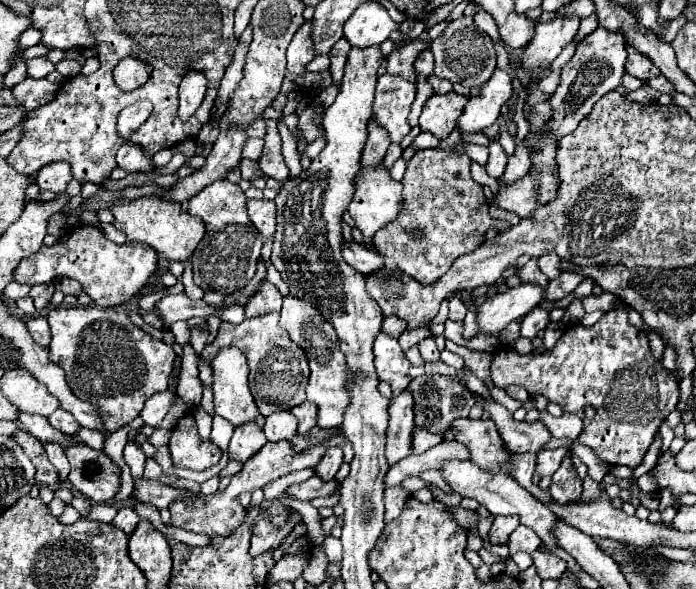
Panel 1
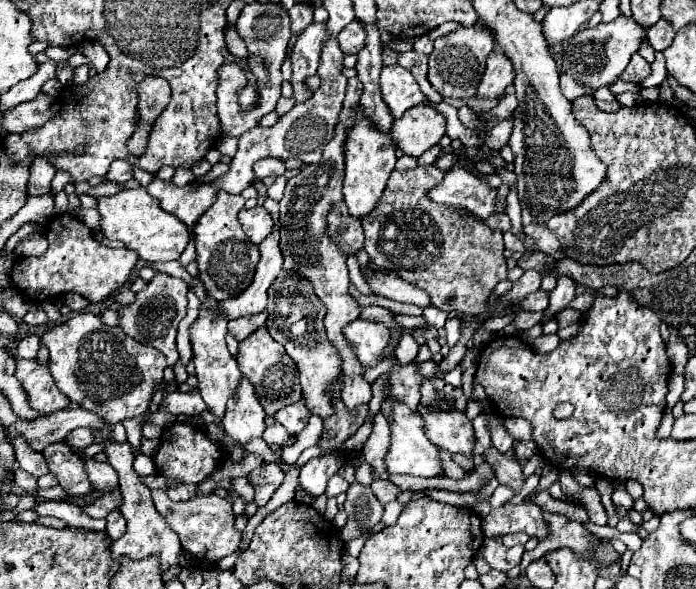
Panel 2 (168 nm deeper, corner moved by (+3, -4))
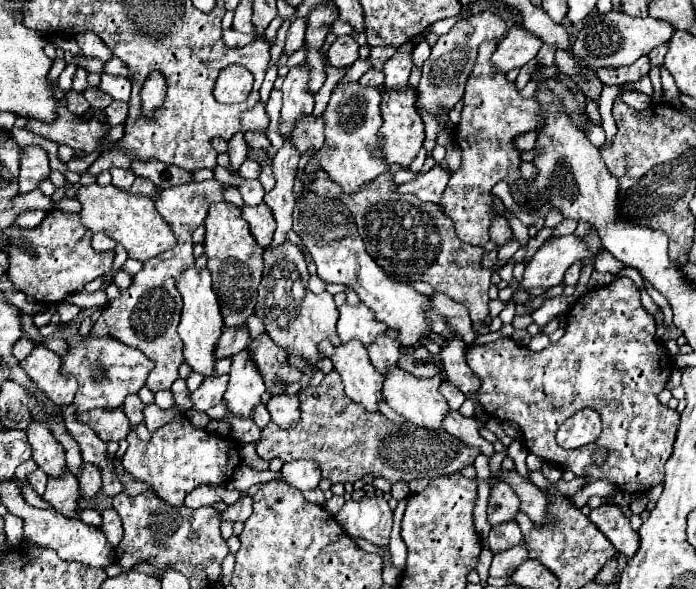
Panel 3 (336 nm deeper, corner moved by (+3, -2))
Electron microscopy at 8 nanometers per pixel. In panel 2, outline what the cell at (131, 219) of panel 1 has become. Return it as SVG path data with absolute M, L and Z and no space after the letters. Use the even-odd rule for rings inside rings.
M145 187L125 189L113 197L97 199L97 209L101 213L101 231L107 239L123 241L125 247L139 253L147 263L165 263L179 259L187 243L191 241L191 231L181 223L179 217L165 213L159 201L151 197Z

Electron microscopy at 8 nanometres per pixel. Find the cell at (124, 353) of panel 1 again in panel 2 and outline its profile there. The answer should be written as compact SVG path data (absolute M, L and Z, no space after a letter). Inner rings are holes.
M79 313L61 325L53 325L43 333L41 343L49 349L49 369L57 387L79 407L99 415L107 425L117 425L125 419L145 415L167 365L165 355L161 355L157 349L133 341L133 337L123 333L121 327L105 325L101 321L101 315L95 313Z

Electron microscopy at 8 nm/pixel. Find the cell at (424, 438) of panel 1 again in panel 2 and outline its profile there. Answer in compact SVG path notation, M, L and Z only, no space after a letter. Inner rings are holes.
M395 403L393 405L393 425L391 425L391 449L385 457L387 473L401 473L401 475L419 475L419 477L435 477L445 475L443 461L439 457L439 447L435 447L427 433L425 425L421 425L421 417L413 413L409 407Z

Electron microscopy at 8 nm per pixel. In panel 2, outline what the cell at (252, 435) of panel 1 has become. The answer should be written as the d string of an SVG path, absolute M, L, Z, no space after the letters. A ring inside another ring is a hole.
M243 379L233 399L229 399L229 407L223 417L225 433L237 445L245 447L251 439L263 437L265 431L263 421L265 421L265 411L255 397L255 389L247 379Z

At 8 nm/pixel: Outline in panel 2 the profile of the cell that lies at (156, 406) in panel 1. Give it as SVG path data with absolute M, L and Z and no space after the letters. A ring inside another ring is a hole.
M173 391L169 395L165 395L161 409L165 409L167 413L179 415L179 413L187 413L187 415L197 415L201 411L207 409L205 401L201 399L201 395L195 393L181 393L181 391Z

